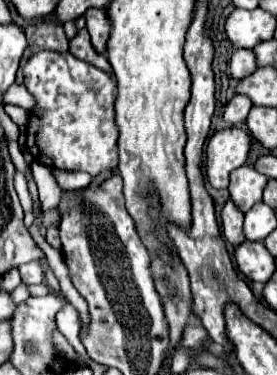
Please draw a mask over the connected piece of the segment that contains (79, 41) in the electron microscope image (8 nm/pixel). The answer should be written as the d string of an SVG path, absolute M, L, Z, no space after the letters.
M80 29L80 31L76 33L76 37L70 39L70 53L72 53L74 57L78 57L78 59L82 59L82 61L86 61L86 63L90 63L90 65L106 71L106 73L112 73L112 67L110 67L106 55L96 53L96 49L92 47L88 29Z

